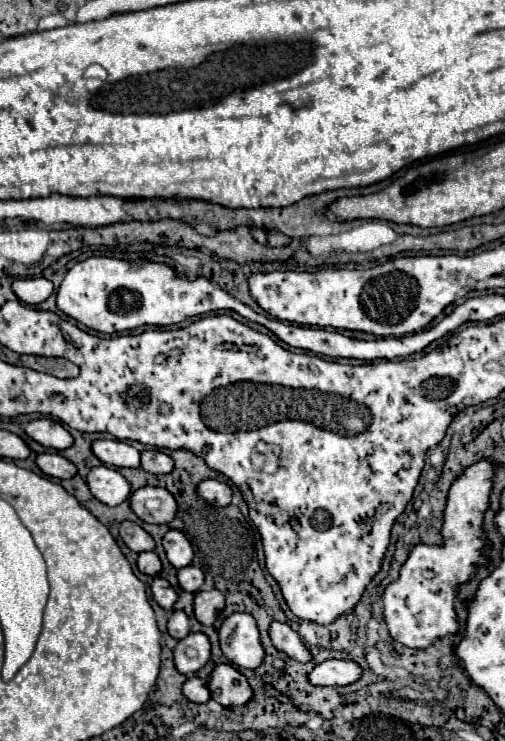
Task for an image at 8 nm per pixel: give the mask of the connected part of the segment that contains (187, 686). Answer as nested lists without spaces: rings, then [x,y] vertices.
[[[189,677],[183,683],[183,695],[193,703],[207,703],[209,701],[209,689],[207,683],[199,677]]]

